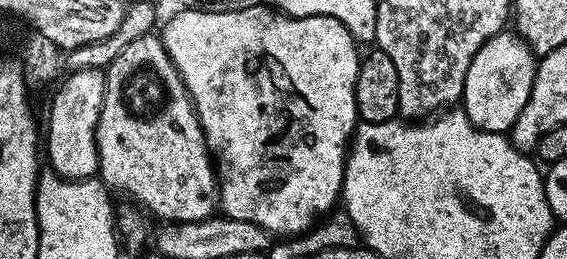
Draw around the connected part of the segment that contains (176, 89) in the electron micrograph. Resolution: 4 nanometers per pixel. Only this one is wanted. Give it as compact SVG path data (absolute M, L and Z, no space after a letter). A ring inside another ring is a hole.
M159 36L134 39L106 67L106 95L102 99L102 115L98 115L96 146L100 156L99 178L109 190L125 193L139 208L164 223L204 221L218 209L218 178L214 162L204 141L204 132L193 107L184 80L174 67Z

